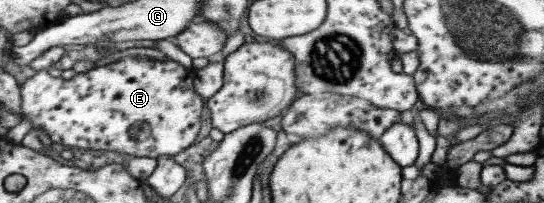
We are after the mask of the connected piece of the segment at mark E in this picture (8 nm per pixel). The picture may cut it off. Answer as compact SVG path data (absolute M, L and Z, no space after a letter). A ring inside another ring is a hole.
M139 58L138 62L119 60L93 67L87 72L75 74L69 80L51 77L46 71L36 71L19 86L20 116L23 120L29 120L31 130L40 128L53 143L67 146L67 149L102 150L156 160L161 156L172 157L191 146L197 138L203 102L194 91L195 72L192 68L185 68L171 59Z

